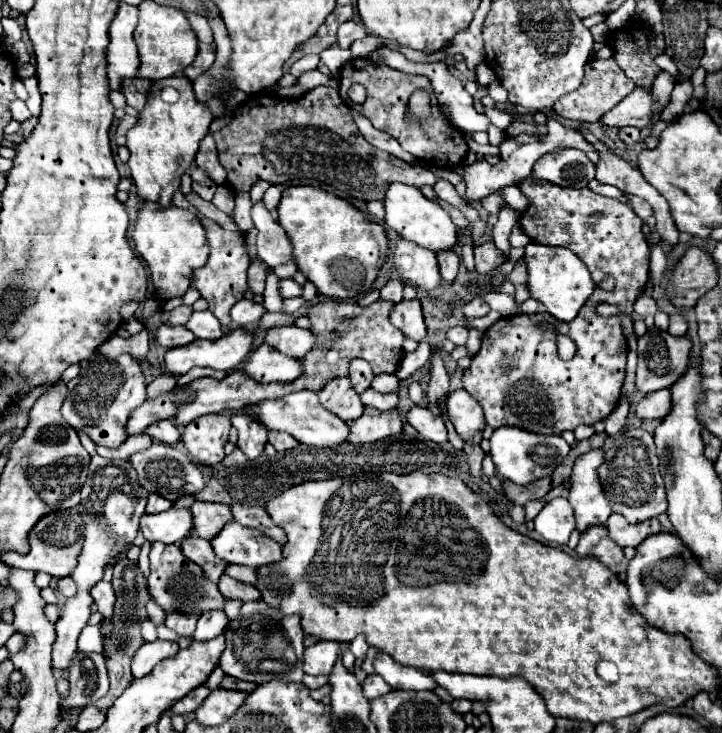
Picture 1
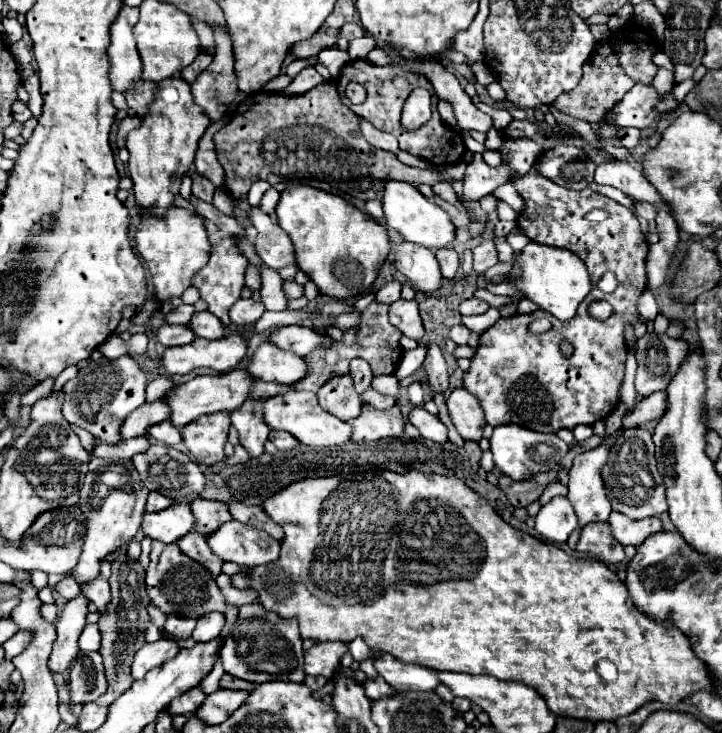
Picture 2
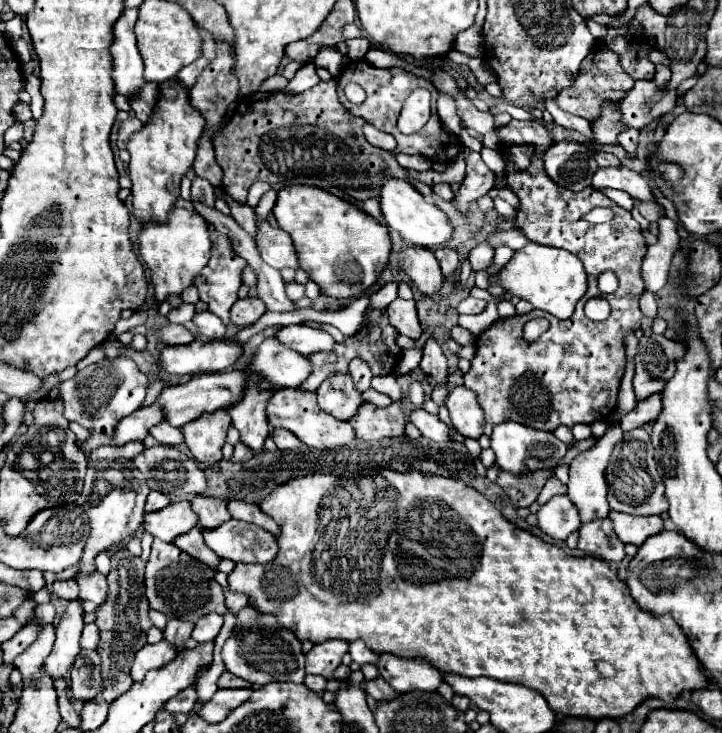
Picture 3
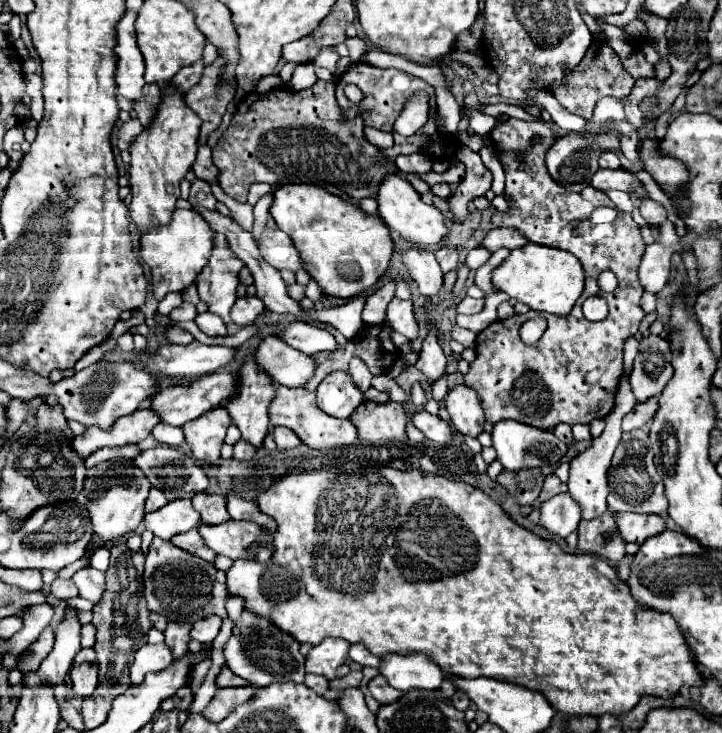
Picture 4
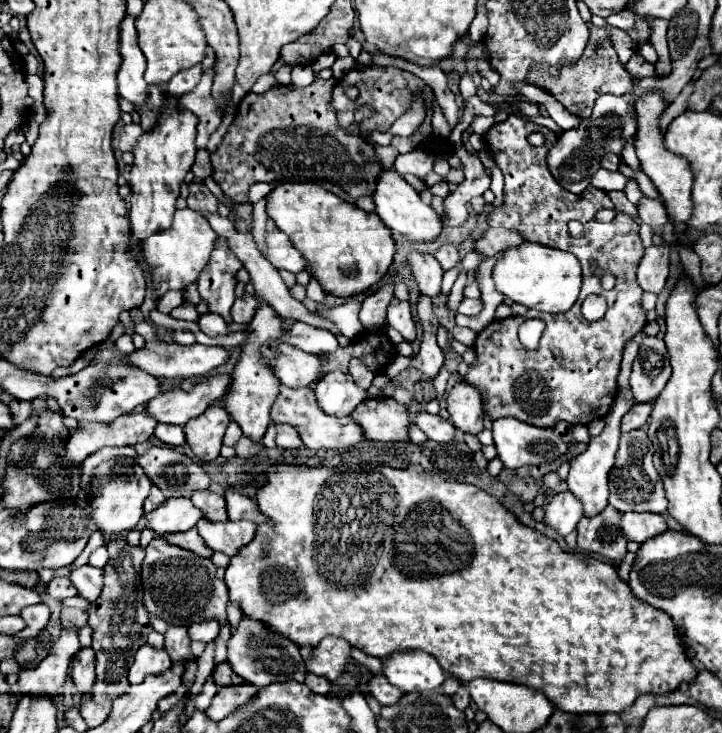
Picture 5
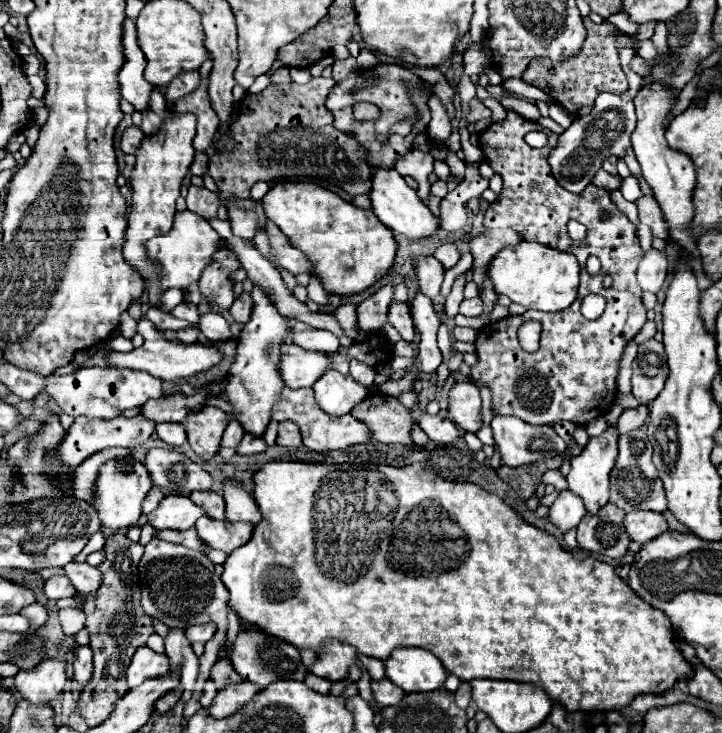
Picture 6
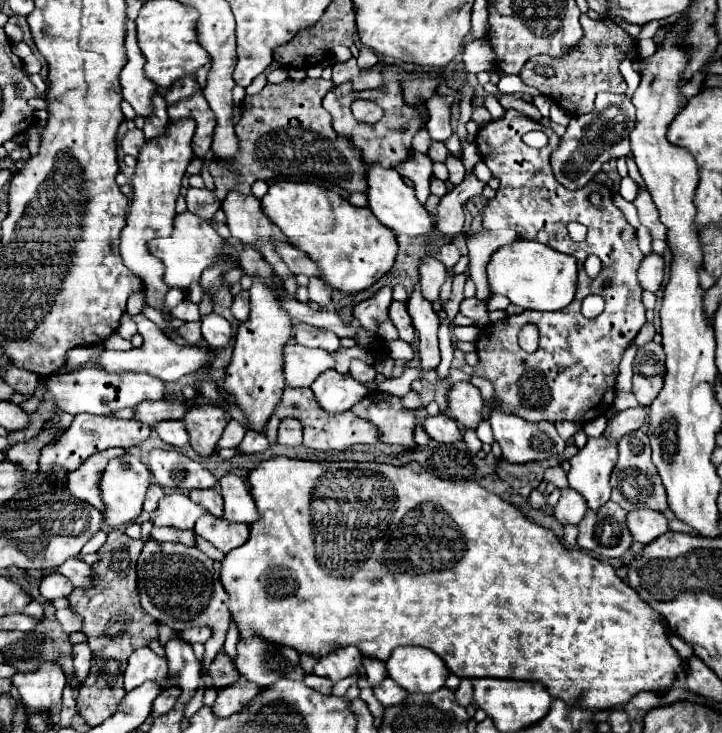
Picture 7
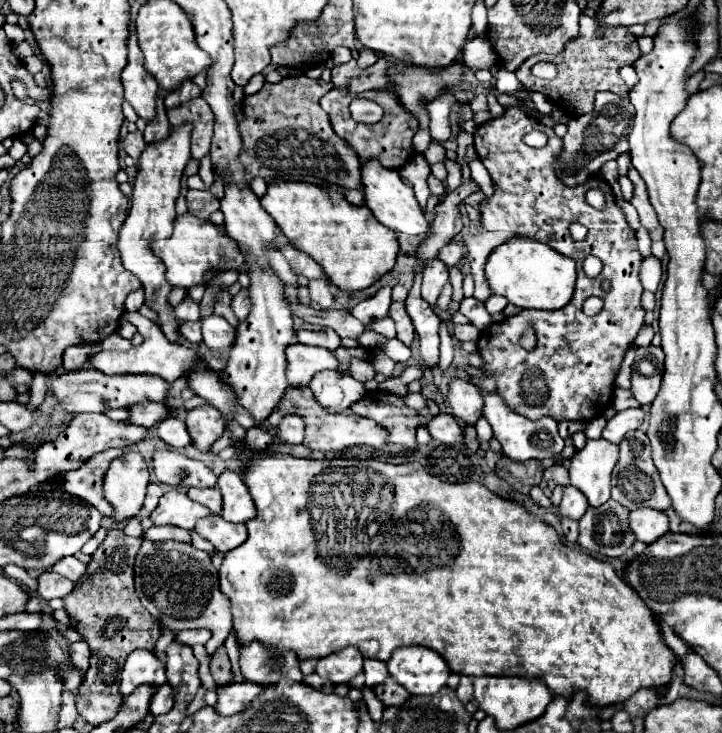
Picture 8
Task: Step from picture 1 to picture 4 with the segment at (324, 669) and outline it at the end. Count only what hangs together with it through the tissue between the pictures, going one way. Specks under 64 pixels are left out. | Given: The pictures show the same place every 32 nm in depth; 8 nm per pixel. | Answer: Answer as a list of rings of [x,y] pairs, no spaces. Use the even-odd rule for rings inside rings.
[[[340,638],[322,640],[318,646],[314,646],[308,652],[306,672],[320,674],[328,680],[334,680],[336,670],[344,664],[344,660],[348,656],[348,648],[350,648],[350,644],[346,640],[340,640]]]

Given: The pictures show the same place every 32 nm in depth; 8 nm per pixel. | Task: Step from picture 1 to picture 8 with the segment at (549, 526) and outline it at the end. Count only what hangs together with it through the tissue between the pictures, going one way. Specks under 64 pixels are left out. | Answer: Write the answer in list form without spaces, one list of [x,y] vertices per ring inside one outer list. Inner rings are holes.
[[[566,486],[564,498],[560,502],[560,516],[580,520],[580,516],[586,512],[586,508],[588,508],[588,500],[584,500],[584,494],[578,488]]]

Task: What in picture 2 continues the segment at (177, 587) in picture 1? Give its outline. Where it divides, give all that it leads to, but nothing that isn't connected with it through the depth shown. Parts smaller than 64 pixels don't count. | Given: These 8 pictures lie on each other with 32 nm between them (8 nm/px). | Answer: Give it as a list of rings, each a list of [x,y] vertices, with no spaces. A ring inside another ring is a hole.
[[[154,540],[150,552],[150,564],[146,570],[146,592],[152,606],[160,608],[166,616],[184,616],[198,620],[208,612],[224,612],[224,596],[212,578],[212,574],[196,560],[188,558],[176,544],[164,544]]]

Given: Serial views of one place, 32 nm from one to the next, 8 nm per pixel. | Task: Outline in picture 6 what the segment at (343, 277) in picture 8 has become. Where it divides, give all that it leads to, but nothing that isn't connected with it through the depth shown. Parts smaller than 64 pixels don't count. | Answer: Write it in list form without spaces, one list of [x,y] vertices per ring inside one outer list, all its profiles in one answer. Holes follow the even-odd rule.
[[[278,182],[262,198],[262,206],[264,206],[266,216],[288,236],[290,244],[294,248],[302,250],[312,260],[316,276],[322,280],[322,284],[328,292],[336,292],[336,294],[342,294],[342,296],[358,294],[358,292],[370,288],[374,282],[378,282],[394,264],[396,240],[394,240],[392,230],[388,230],[374,216],[372,210],[358,208],[358,206],[342,200],[338,194],[324,190],[318,184],[312,184],[312,182]]]

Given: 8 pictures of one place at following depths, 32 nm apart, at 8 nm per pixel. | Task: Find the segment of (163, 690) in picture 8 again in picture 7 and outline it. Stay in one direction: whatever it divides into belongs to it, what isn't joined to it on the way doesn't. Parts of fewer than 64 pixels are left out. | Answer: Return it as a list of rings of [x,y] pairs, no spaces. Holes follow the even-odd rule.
[[[164,688],[164,692],[160,692],[160,696],[156,696],[156,700],[154,700],[154,704],[152,704],[152,714],[154,714],[154,716],[166,714],[166,712],[174,706],[178,694],[180,694],[180,692],[178,692],[176,688]]]

